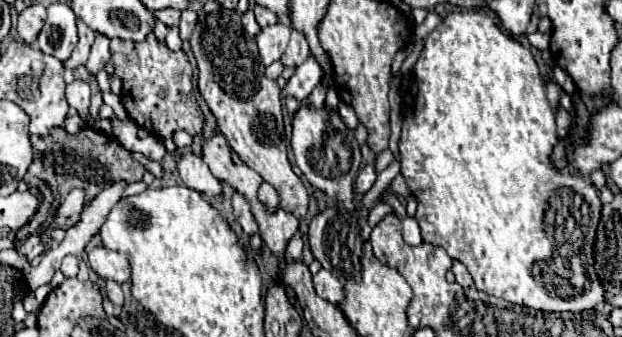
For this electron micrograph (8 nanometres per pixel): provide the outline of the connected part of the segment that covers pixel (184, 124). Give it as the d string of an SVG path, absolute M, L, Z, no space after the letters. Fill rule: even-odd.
M154 32L146 36L142 42L132 42L132 40L120 40L112 38L110 44L112 52L112 64L114 64L114 74L122 80L122 104L130 116L132 122L138 126L146 128L150 134L158 136L160 140L172 138L176 130L186 130L190 136L198 136L204 130L204 114L192 94L192 66L188 62L188 56L184 52L174 52L166 46L166 42L156 40Z

